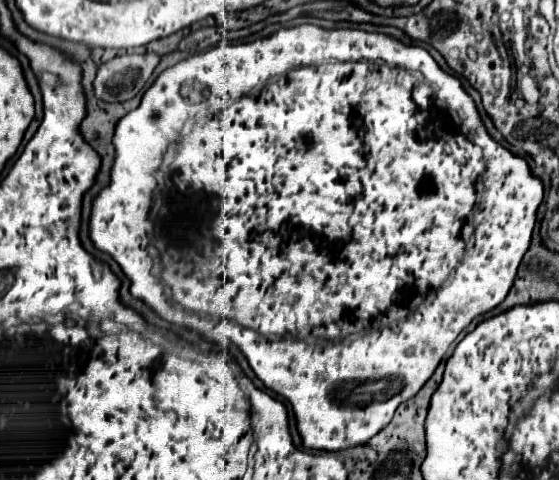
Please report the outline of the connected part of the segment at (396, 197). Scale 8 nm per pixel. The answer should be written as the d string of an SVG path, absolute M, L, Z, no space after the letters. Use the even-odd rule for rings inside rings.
M304 24L278 30L270 38L260 38L248 44L220 44L208 52L194 54L164 70L144 92L140 106L128 112L118 122L112 140L116 148L110 176L112 182L94 200L90 216L90 238L96 248L108 252L120 264L120 268L132 282L132 296L144 300L164 320L198 330L214 342L226 342L226 338L232 340L244 352L250 368L264 382L264 386L290 400L304 448L344 450L366 444L392 420L396 408L402 402L410 400L426 384L426 380L434 374L436 366L444 358L448 346L458 338L458 334L468 328L472 320L490 312L506 298L516 278L522 256L530 246L536 210L542 204L542 180L532 176L526 160L514 156L494 140L492 156L486 158L486 150L480 146L480 142L476 142L476 136L470 138L470 128L464 124L464 118L460 118L454 106L474 106L472 98L462 90L460 80L440 70L440 66L424 48L404 46L402 42L386 34L350 28L322 30L318 26ZM202 112L218 114L204 116L202 120L198 120L194 130L186 138L182 138L180 152L170 166L172 174L166 176L166 190L162 192L164 202L152 218L156 248L164 264L164 272L158 278L158 272L154 268L154 256L150 256L146 248L150 232L148 216L150 208L154 206L156 188L154 172L162 164L168 146L176 138L180 138L184 124L200 116Z

